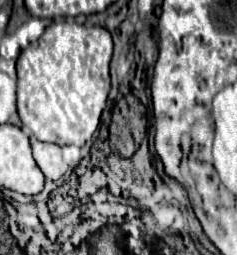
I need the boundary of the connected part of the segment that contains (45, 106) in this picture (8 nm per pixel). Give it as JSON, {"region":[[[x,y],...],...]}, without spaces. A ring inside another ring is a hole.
{"region":[[[53,22],[45,28],[45,34],[37,40],[37,44],[31,44],[29,48],[25,48],[17,60],[17,74],[19,74],[19,84],[17,84],[17,112],[19,118],[23,122],[23,128],[27,128],[37,140],[41,142],[53,142],[62,148],[62,156],[64,162],[67,164],[67,172],[72,171],[77,167],[80,161],[89,154],[93,144],[93,134],[98,130],[101,112],[105,108],[107,98],[109,95],[109,88],[111,88],[111,80],[109,80],[109,62],[111,62],[111,54],[113,54],[113,40],[111,34],[101,28],[101,26],[81,26],[75,22]]]}

